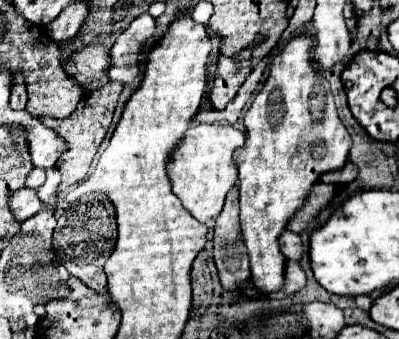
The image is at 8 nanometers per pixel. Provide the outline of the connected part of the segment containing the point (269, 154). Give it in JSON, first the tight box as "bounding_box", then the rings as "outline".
{"bounding_box":[234,36,352,294],"outline":[[[298,36],[290,40],[272,60],[268,80],[264,88],[256,94],[250,110],[246,112],[246,142],[242,148],[234,152],[234,162],[240,170],[240,230],[244,244],[250,256],[250,272],[252,284],[258,292],[270,294],[282,290],[284,286],[284,268],[286,258],[280,252],[280,234],[286,230],[290,216],[298,212],[306,194],[318,184],[320,176],[326,172],[336,172],[344,168],[348,160],[348,152],[352,146],[350,134],[338,118],[336,104],[330,92],[328,82],[316,74],[312,60],[310,60],[310,46],[312,40],[308,36]]]}

